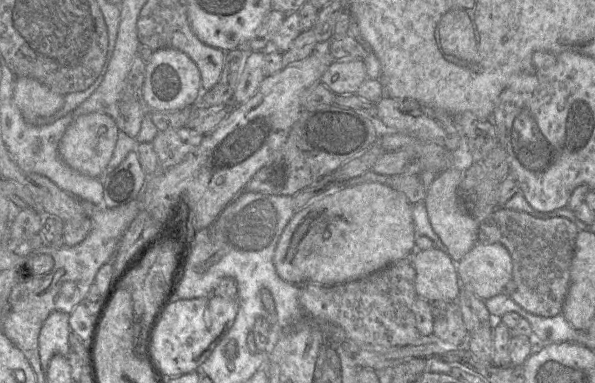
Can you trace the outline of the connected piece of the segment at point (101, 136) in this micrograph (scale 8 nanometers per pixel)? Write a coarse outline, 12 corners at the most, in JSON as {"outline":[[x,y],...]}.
{"outline":[[104,113],[80,115],[63,134],[59,156],[99,177],[119,131]]}

